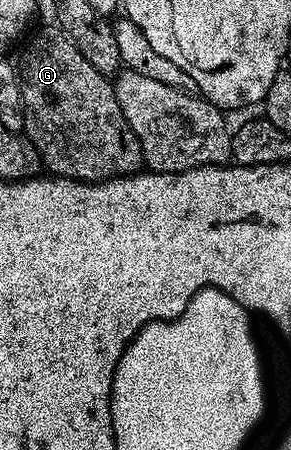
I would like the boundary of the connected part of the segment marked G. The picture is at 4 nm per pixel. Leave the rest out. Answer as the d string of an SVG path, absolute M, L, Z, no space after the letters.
M53 30L40 36L18 60L20 93L24 99L24 127L26 139L40 155L43 167L52 176L65 176L67 180L85 180L95 184L101 180L112 180L115 176L131 176L145 167L144 151L130 126L122 106L118 106L113 81L103 76L74 46L63 32Z

